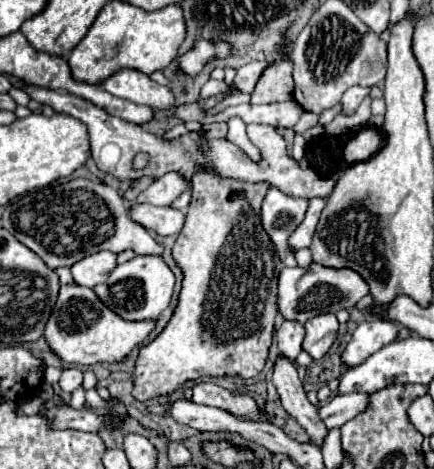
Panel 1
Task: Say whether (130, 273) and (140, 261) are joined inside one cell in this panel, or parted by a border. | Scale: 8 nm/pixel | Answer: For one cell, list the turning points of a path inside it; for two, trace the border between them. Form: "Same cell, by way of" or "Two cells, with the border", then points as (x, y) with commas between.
Same cell, by way of (135, 267)

